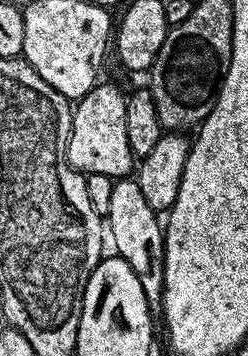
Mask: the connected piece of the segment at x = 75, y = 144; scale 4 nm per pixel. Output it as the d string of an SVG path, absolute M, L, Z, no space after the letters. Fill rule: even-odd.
M99 83L87 96L73 105L70 137L66 143L66 163L83 174L104 174L111 178L126 178L135 171L136 158L128 146L124 126L127 97L110 84Z

